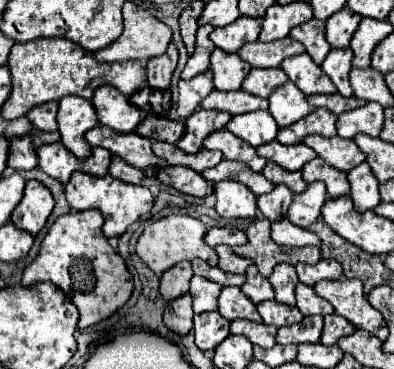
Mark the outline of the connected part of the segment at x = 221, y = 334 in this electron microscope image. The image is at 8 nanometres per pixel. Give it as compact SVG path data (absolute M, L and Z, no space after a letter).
M218 311L194 315L194 337L200 351L214 349L226 335L230 335L230 321Z

